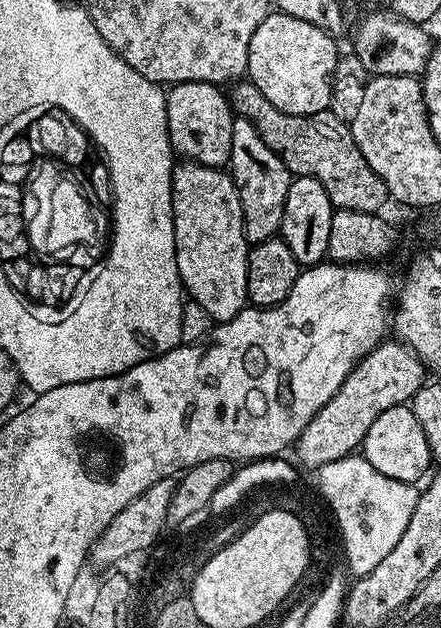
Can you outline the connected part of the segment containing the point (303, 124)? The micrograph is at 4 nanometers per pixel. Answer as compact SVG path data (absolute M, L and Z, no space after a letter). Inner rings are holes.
M247 78L231 85L230 103L232 111L237 117L249 120L254 126L254 130L258 130L258 134L262 134L262 142L266 142L266 146L270 146L270 150L274 150L274 154L278 154L278 158L282 158L282 162L291 170L293 177L309 176L322 182L333 209L345 208L346 210L379 213L380 207L386 202L389 203L388 188L382 182L382 178L378 178L378 174L374 174L374 170L370 170L370 162L366 162L366 158L362 158L362 150L358 150L358 142L354 142L351 127L345 121L343 124L332 113L332 110L315 112L309 116L286 114L282 110L278 110L278 106L274 106L274 102L270 102L270 98L266 98L266 94L262 94L262 90L258 90L258 86L254 86Z

